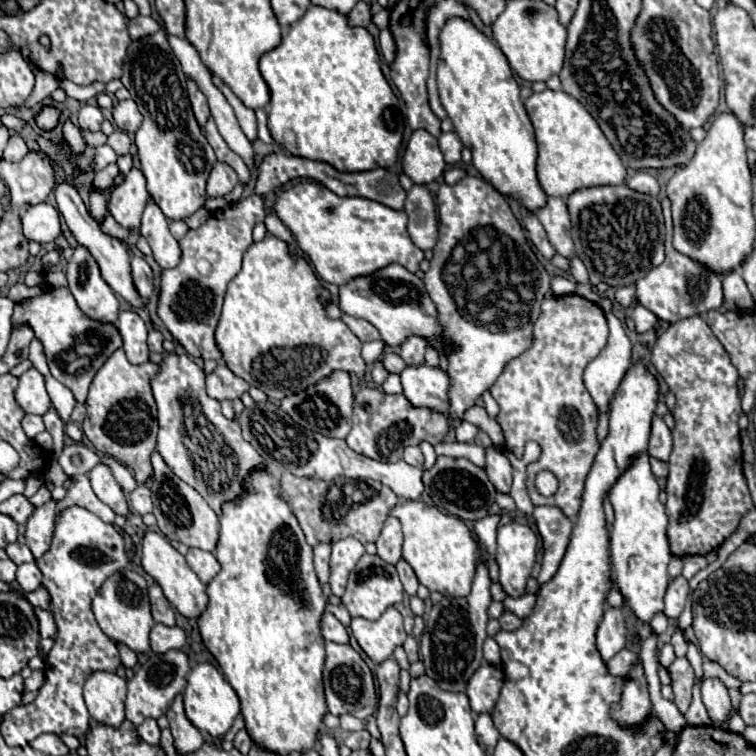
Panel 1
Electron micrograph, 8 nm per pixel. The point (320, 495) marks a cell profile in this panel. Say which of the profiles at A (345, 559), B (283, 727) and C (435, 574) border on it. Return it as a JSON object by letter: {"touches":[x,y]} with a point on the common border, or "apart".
{"A":{"touches":[350,537]},"B":{"touches":[294,513]},"C":{"touches":[393,506]}}

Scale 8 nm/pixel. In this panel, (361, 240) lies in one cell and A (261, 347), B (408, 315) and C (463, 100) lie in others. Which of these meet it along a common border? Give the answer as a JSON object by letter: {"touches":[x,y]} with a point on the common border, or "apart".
{"A":{"touches":[312,268]},"B":{"touches":[380,268]},"C":"apart"}

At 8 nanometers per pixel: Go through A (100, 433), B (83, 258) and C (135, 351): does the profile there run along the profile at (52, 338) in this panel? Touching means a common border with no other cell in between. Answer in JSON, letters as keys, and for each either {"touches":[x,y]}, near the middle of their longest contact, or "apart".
{"A":{"touches":[97,371]},"B":{"touches":[82,312]},"C":{"touches":[119,334]}}

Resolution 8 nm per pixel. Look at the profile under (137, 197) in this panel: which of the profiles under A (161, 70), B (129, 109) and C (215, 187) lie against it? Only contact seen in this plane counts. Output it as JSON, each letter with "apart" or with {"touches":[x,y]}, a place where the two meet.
{"A":{"touches":[145,180]},"B":"apart","C":"apart"}

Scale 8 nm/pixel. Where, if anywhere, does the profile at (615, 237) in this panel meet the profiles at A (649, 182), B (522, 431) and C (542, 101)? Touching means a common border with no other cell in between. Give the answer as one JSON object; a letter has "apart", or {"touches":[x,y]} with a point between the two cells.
{"A":{"touches":[640,192]},"B":{"touches":[584,296]},"C":{"touches":[593,186]}}

